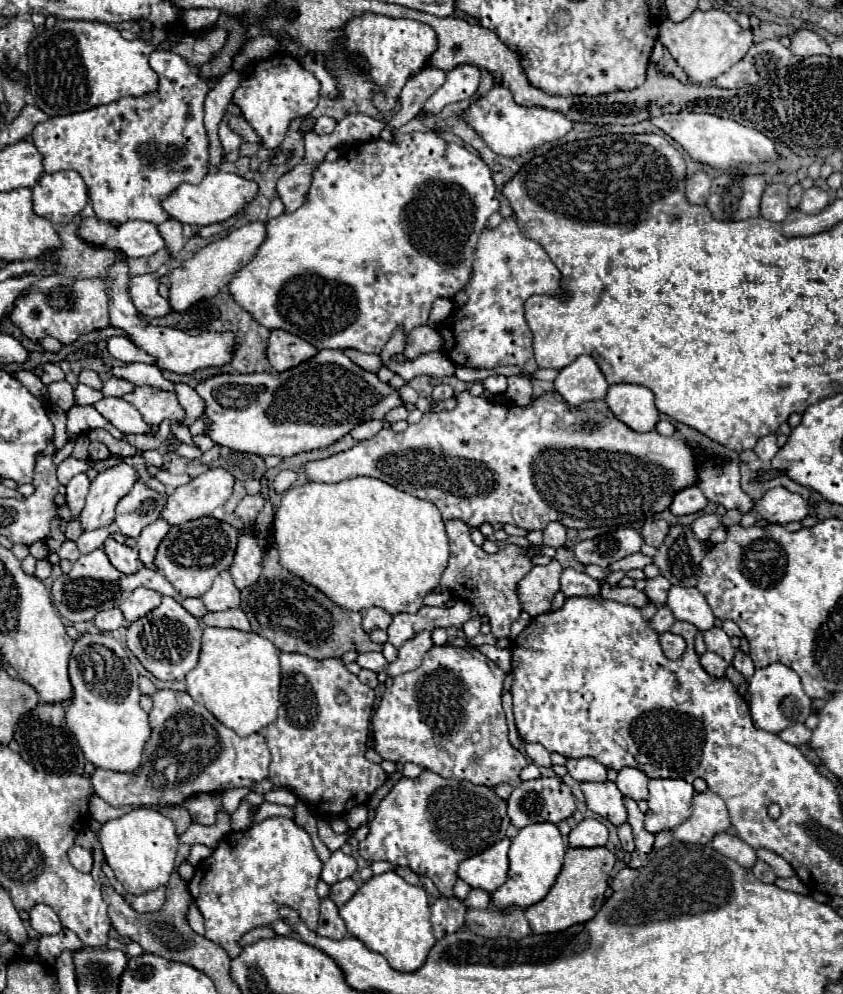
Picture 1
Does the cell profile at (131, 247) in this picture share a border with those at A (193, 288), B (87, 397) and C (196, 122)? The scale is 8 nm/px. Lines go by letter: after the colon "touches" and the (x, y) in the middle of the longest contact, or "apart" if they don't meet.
A: apart
B: apart
C: touches (124, 223)

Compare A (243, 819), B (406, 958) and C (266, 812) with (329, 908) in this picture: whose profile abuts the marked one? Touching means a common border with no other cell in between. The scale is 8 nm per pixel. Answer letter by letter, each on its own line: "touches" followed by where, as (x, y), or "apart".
A: apart
B: touches (343, 920)
C: apart

